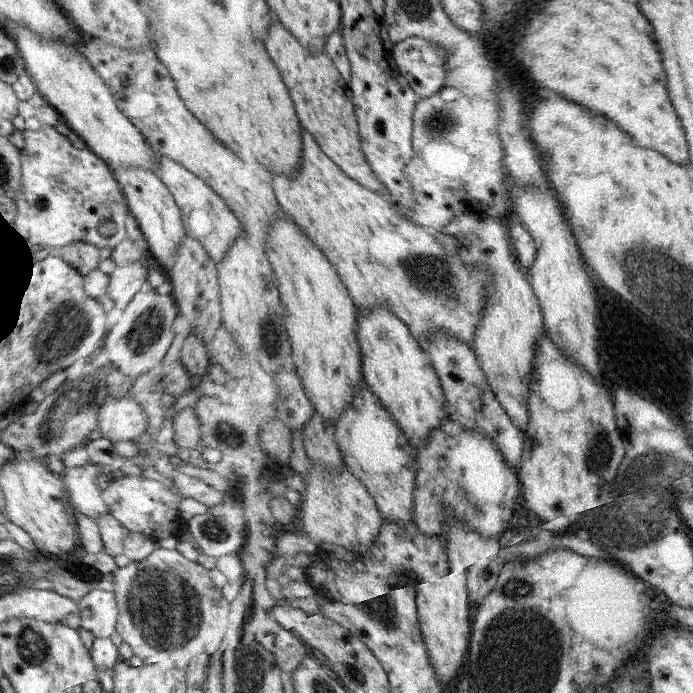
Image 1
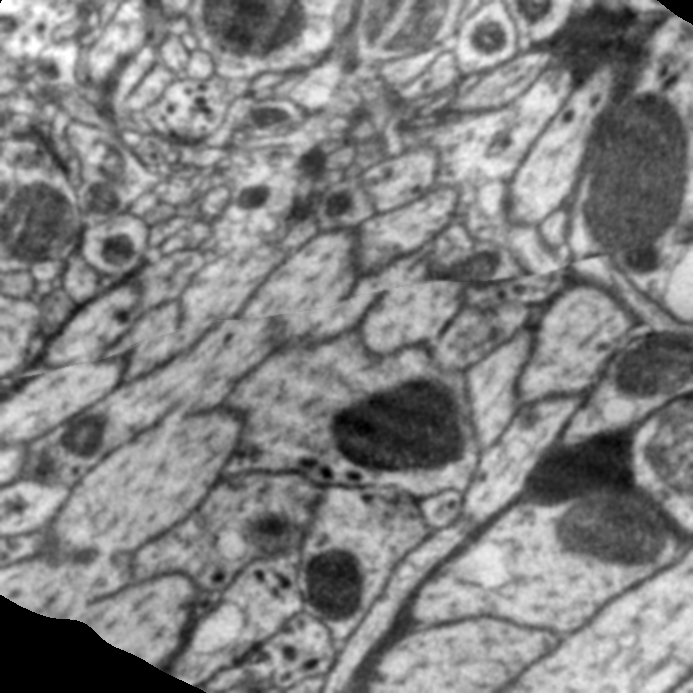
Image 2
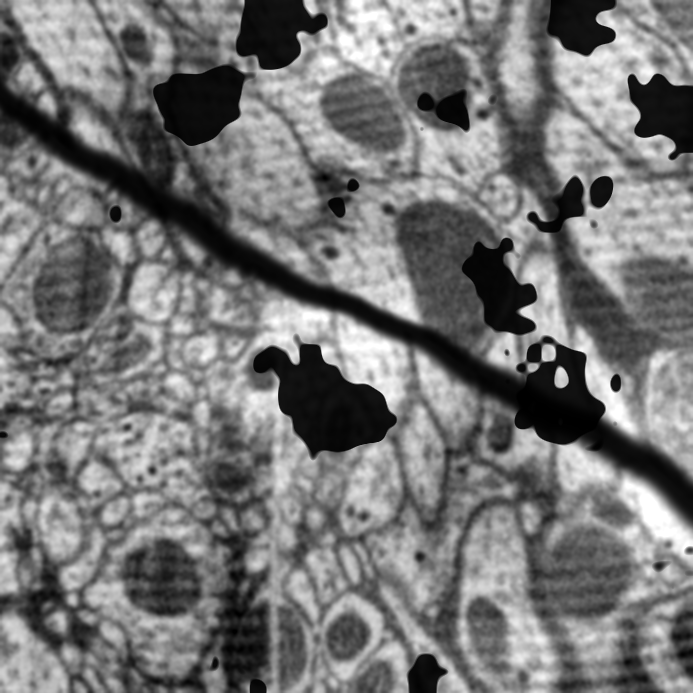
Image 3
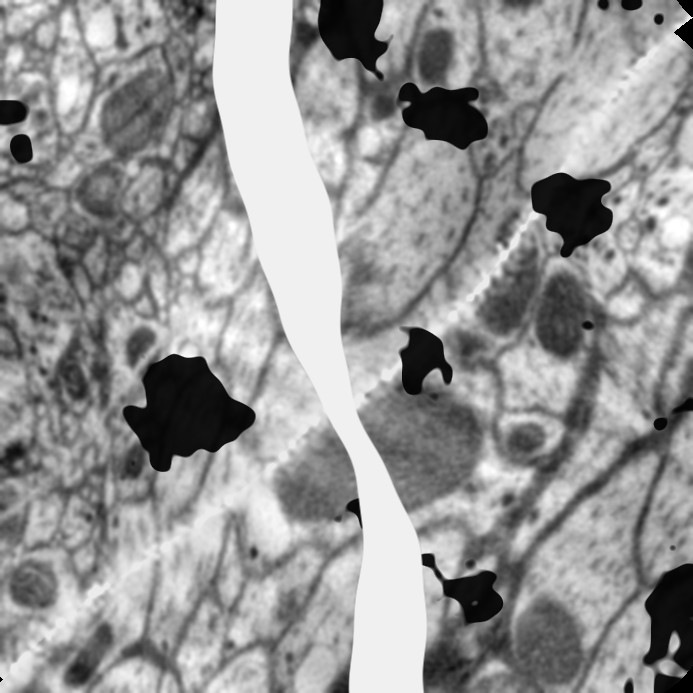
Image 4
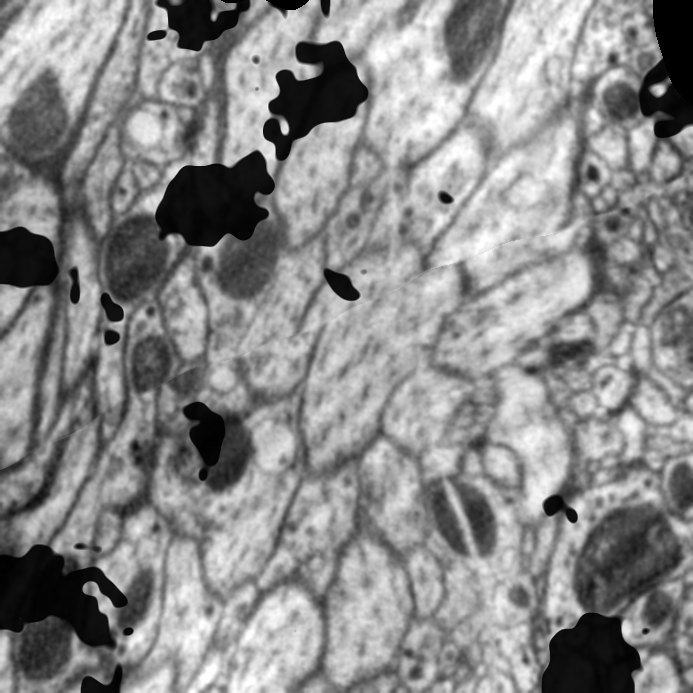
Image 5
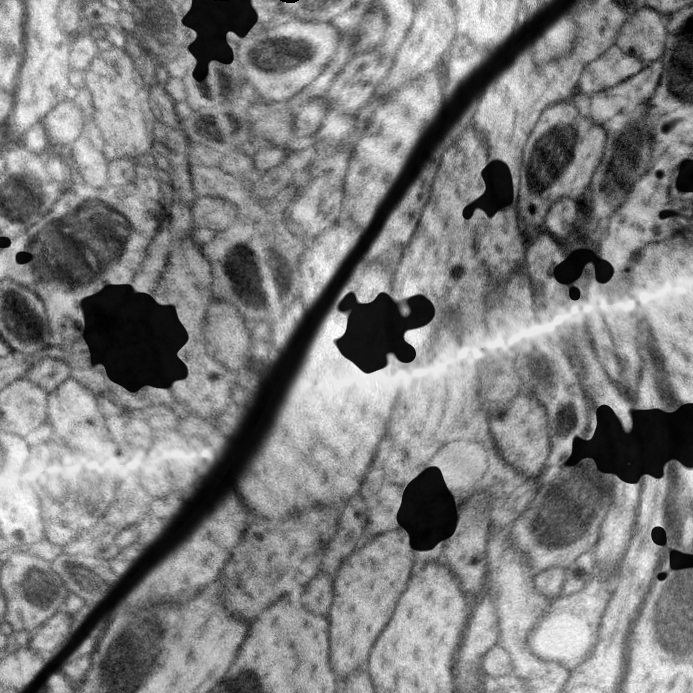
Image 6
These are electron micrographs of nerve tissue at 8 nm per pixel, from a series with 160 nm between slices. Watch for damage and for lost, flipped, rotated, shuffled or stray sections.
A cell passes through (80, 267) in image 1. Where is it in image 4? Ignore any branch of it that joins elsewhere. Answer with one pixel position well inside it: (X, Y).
(177, 53)

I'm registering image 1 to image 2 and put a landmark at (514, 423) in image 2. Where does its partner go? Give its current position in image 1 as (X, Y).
(556, 366)

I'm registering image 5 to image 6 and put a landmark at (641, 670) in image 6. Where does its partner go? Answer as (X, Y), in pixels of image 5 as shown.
(76, 96)

